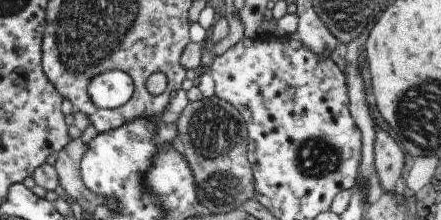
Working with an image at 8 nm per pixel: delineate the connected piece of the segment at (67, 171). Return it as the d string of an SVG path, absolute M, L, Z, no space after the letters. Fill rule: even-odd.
M80 137L70 139L67 146L58 152L52 165L57 174L58 185L65 190L69 200L72 199L75 202L81 194L87 194L79 174L79 161L85 154L87 145L81 141Z

